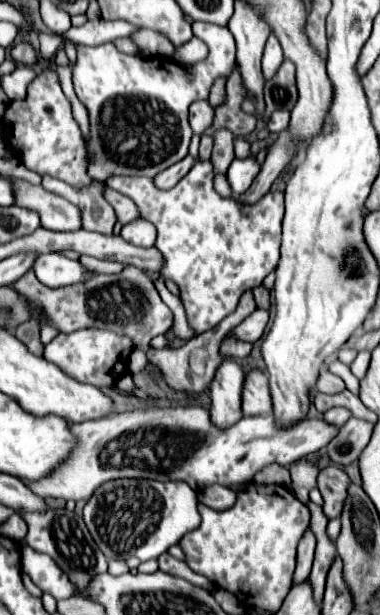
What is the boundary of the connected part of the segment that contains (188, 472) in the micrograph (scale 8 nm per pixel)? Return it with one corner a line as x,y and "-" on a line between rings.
177,406
177,408
137,408
129,412
115,414
107,420
97,422
83,422
71,426
71,432
79,440
79,448
71,454
71,460
59,468
55,476
49,476
47,480
39,480
39,484
29,484
33,492
39,492
41,496
51,498
63,498
63,500
89,500
89,496
105,482
115,478
149,478
159,482
187,482
197,494
201,494
211,484
221,486
235,486
251,482
255,472
259,472
267,464
295,464
301,458
305,458
311,452
317,452
325,444
331,442
337,428
323,422
323,420
299,420
291,426
281,426
273,414
255,416
255,418
241,418
237,424
229,428
219,428
211,422
211,414
205,408
199,406

